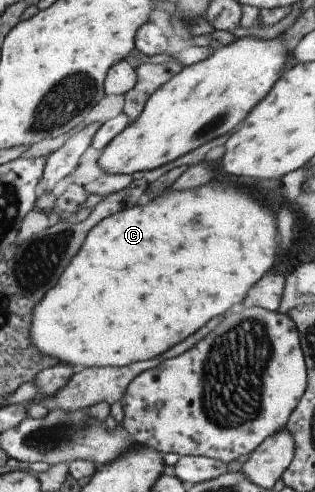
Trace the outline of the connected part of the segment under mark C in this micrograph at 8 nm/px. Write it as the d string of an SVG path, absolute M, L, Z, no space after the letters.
M206 183L200 189L194 191L178 191L178 189L169 189L163 194L150 200L143 200L141 203L132 207L123 209L101 219L88 233L76 252L76 255L70 259L66 269L58 278L58 283L46 291L46 295L38 301L38 305L32 309L32 321L28 329L28 339L40 351L42 355L54 357L58 362L64 365L70 365L73 371L86 367L122 367L132 361L141 362L158 357L164 353L168 347L180 343L186 339L190 333L200 329L208 319L216 315L224 315L232 310L235 304L241 304L248 289L258 281L264 274L269 271L276 257L277 241L274 243L274 215L260 203L260 196L256 199L257 192L253 189L244 191L234 185L226 183Z

